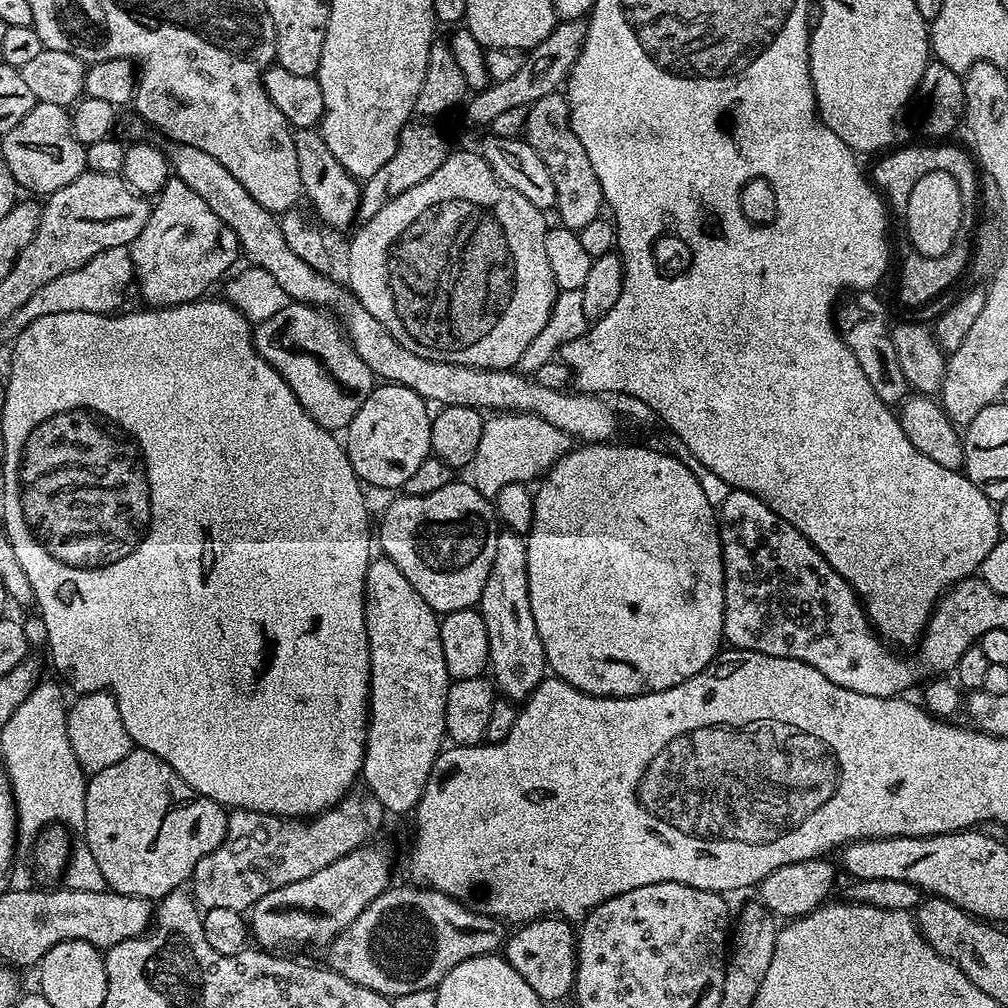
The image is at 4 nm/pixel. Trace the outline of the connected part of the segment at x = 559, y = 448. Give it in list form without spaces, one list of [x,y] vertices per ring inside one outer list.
[[[492,414],[485,419],[484,429],[482,430],[482,439],[478,441],[478,451],[474,453],[474,462],[470,466],[470,473],[472,472],[472,477],[470,477],[470,483],[473,488],[478,490],[478,494],[489,498],[495,498],[498,496],[499,492],[504,486],[510,486],[511,483],[525,484],[527,485],[530,480],[543,477],[544,473],[556,463],[558,458],[562,458],[566,453],[573,447],[574,440],[573,437],[569,436],[567,432],[563,432],[558,428],[558,426],[552,426],[550,422],[546,422],[541,418],[541,416],[533,416],[531,414]]]

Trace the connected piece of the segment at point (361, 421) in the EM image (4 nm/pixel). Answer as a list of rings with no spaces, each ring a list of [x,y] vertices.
[[[381,383],[373,387],[372,393],[362,402],[358,414],[348,423],[346,429],[346,451],[350,458],[350,466],[354,466],[356,477],[365,485],[373,484],[376,488],[403,489],[406,478],[412,477],[414,470],[422,466],[422,462],[431,453],[430,426],[432,416],[428,412],[429,405],[414,390],[401,384]]]

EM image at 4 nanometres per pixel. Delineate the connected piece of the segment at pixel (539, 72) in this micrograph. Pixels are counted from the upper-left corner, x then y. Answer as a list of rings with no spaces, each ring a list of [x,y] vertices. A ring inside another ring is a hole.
[[[583,19],[557,23],[555,30],[550,35],[542,38],[542,42],[538,42],[538,46],[531,48],[531,55],[525,59],[518,74],[514,74],[506,82],[489,83],[487,88],[475,93],[467,101],[466,109],[468,108],[469,118],[476,124],[488,126],[491,125],[494,118],[498,118],[498,114],[503,114],[506,110],[525,107],[538,102],[538,98],[546,98],[546,94],[561,91],[582,50],[587,30],[587,23]]]

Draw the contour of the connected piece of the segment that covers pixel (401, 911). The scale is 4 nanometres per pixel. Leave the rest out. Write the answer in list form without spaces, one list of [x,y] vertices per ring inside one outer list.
[[[389,886],[381,896],[374,898],[374,902],[370,902],[370,906],[366,906],[366,910],[362,910],[362,914],[358,914],[358,918],[354,918],[350,926],[346,926],[343,934],[328,945],[327,967],[342,974],[342,978],[350,978],[350,982],[366,986],[366,990],[374,990],[389,998],[414,994],[414,990],[435,989],[442,978],[446,978],[446,974],[450,974],[450,970],[458,966],[458,962],[495,953],[505,943],[505,921],[488,916],[444,892],[437,892],[431,886],[396,887]]]

